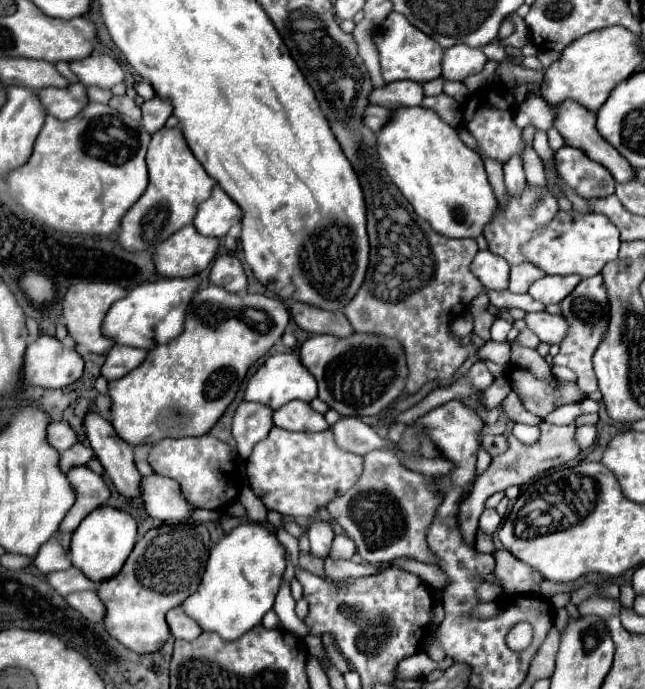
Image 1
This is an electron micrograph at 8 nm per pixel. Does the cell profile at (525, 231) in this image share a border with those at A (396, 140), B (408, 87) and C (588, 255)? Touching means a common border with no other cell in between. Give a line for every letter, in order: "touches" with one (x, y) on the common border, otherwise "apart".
A: touches (491, 219)
B: apart
C: touches (532, 235)

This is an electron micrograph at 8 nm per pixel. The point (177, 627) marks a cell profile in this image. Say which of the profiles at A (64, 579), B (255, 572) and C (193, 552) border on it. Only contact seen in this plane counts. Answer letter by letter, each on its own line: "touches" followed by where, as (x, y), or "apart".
A: apart
B: touches (192, 617)
C: touches (166, 619)

